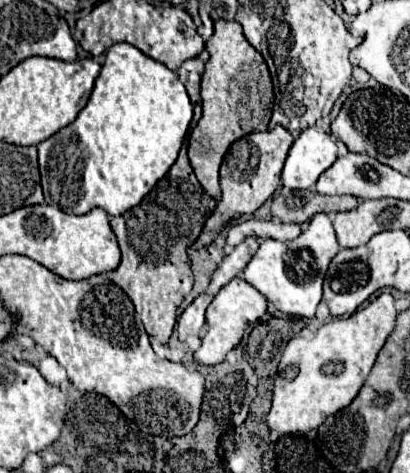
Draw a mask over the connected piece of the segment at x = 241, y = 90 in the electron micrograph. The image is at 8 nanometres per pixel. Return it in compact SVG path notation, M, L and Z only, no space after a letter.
M218 19L214 23L214 33L206 41L210 53L206 73L202 75L202 119L196 129L190 133L188 157L194 167L194 173L204 187L204 191L220 201L218 169L228 147L244 135L254 131L268 129L272 115L272 77L262 55L244 39L242 27L238 21Z

